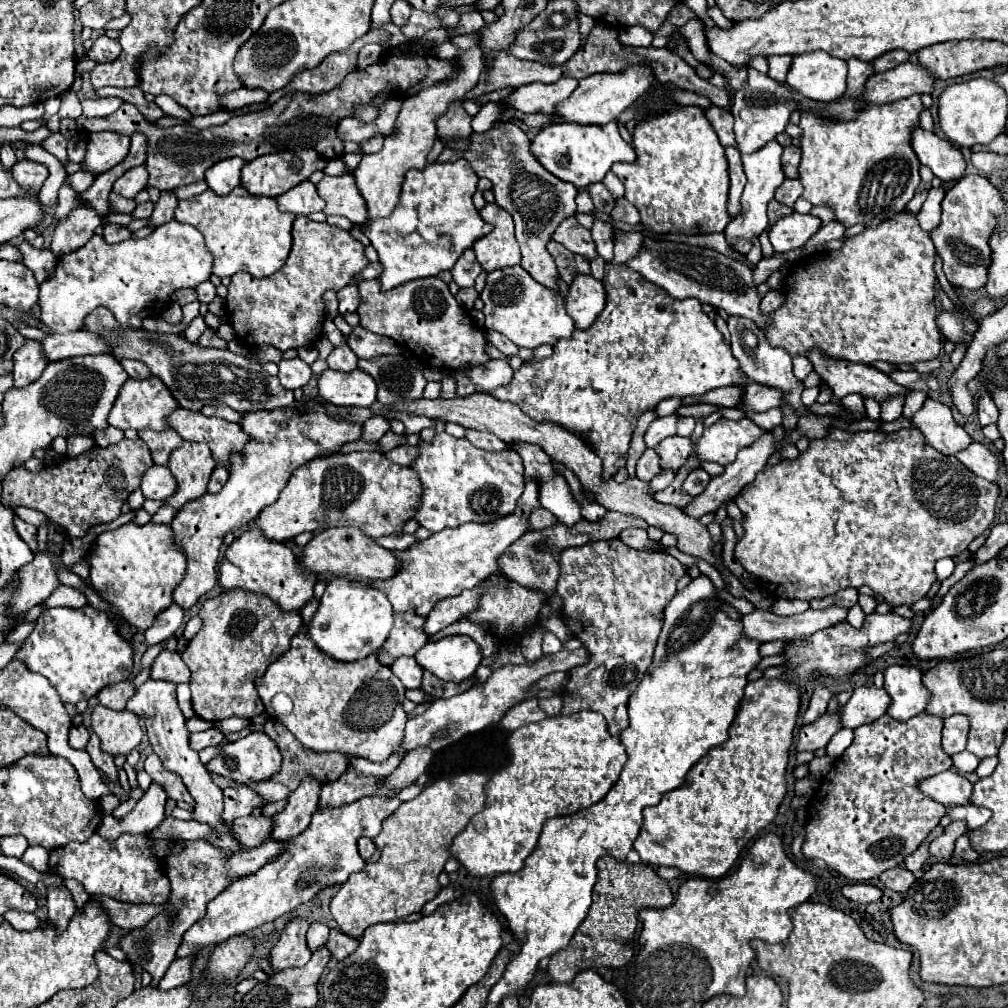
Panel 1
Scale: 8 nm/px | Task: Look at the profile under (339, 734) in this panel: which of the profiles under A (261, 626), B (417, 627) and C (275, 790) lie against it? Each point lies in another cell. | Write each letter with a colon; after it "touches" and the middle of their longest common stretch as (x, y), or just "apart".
A: touches (267, 667)
B: touches (381, 662)
C: apart

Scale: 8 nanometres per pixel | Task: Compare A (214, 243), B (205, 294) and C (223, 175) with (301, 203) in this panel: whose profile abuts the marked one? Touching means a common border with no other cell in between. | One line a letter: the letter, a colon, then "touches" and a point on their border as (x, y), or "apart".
A: touches (282, 210)
B: apart
C: apart

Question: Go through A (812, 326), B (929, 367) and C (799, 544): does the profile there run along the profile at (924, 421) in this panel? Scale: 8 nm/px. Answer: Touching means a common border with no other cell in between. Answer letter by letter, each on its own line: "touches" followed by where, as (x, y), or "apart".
A: apart
B: apart
C: touches (931, 445)

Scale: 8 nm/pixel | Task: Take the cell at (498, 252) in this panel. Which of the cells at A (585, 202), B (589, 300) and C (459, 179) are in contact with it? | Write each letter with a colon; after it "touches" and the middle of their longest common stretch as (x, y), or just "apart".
A: apart
B: apart
C: touches (485, 222)

